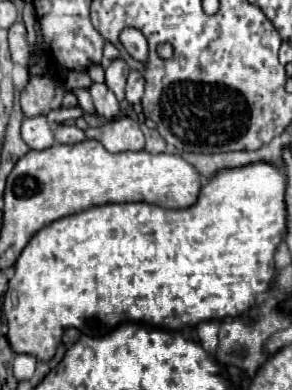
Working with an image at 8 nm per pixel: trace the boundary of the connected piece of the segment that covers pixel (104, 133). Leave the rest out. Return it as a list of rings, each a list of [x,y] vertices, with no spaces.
[[[119,117],[117,121],[105,123],[95,129],[85,131],[89,139],[99,141],[109,153],[125,153],[125,151],[143,151],[145,137],[141,133],[141,125],[129,117]]]

